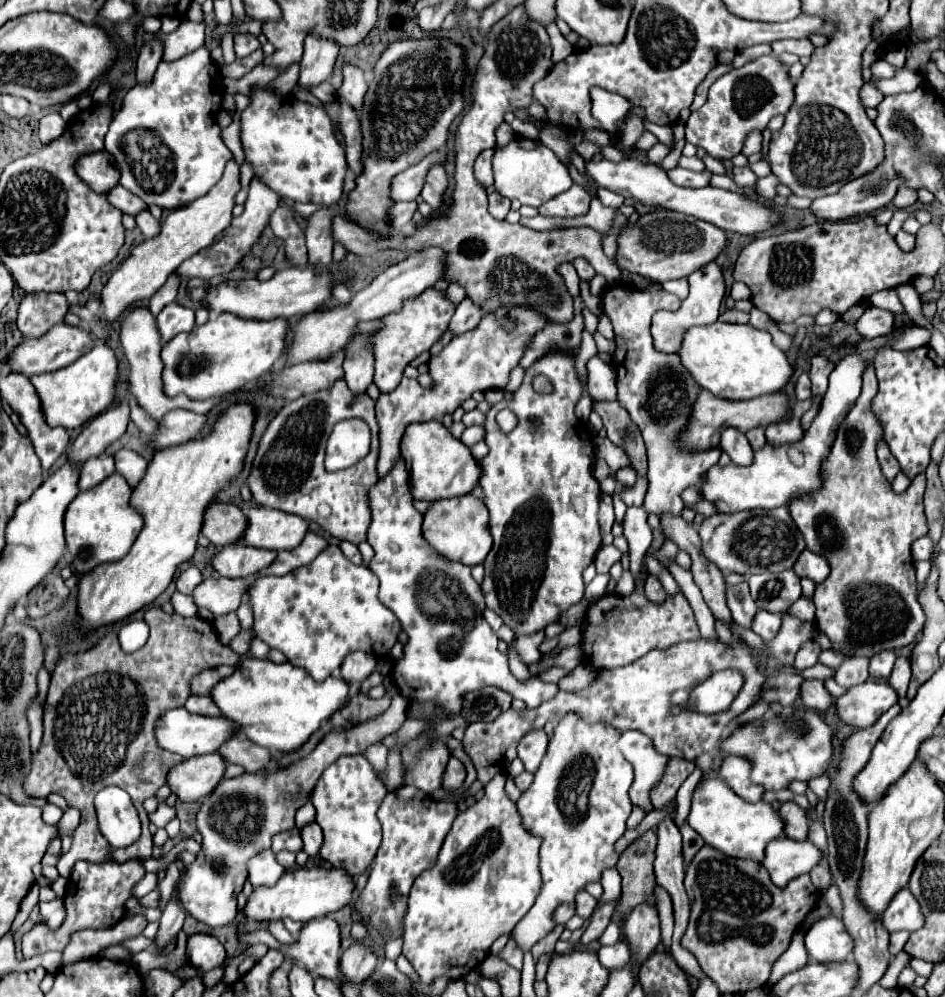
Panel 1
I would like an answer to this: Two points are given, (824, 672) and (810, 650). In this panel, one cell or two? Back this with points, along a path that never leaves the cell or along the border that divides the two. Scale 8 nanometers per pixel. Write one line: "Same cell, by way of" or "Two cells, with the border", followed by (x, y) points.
Two cells, with the border (792, 666), (795, 667), (797, 671), (803, 671), (807, 668), (813, 667), (818, 662)

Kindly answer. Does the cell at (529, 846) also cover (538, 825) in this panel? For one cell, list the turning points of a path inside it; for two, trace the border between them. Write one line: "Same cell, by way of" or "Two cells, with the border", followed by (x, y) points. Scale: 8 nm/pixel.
Two cells, with the border (515, 925), (533, 907), (542, 887), (539, 869), (540, 838), (531, 835), (531, 832), (523, 829), (516, 803)

